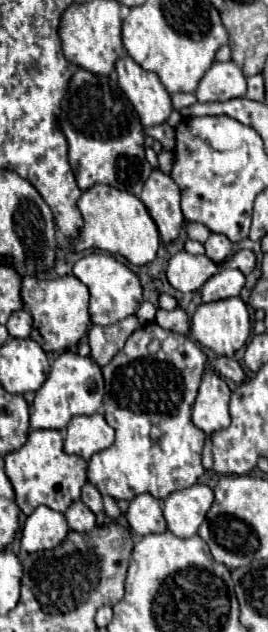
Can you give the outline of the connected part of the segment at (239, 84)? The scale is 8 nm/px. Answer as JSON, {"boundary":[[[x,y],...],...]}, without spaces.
{"boundary":[[[215,62],[197,86],[197,102],[225,102],[247,92],[245,76],[235,62]]]}

